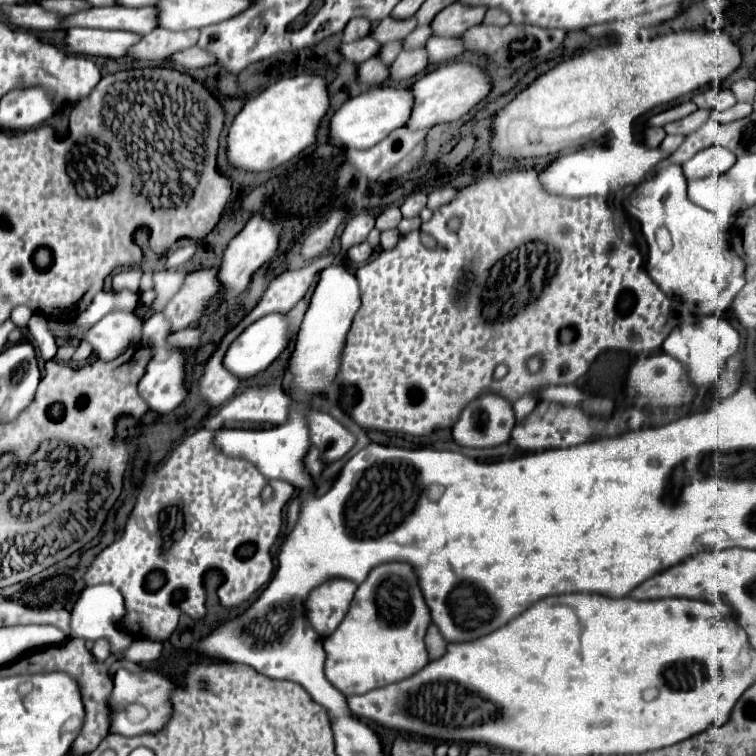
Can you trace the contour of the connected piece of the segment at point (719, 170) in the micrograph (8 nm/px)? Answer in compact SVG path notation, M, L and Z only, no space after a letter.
M710 146L702 152L698 152L694 158L682 164L686 178L704 178L710 174L724 174L728 172L736 162L736 156L732 150L724 146Z

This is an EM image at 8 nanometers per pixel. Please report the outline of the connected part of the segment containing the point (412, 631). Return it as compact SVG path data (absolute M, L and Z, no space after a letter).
M388 562L388 564L380 564L380 566L372 568L368 578L358 586L352 606L350 606L346 618L342 620L342 624L336 628L334 634L324 638L326 678L344 696L350 696L350 694L366 694L374 688L382 688L382 686L388 686L388 684L414 676L418 670L422 670L430 662L426 646L424 646L424 636L426 636L426 630L430 624L432 624L430 608L424 602L422 590L418 586L418 576L410 564Z

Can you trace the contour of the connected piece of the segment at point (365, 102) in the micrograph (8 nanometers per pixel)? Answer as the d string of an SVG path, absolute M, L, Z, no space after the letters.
M374 86L368 92L350 98L334 112L330 120L330 138L342 140L344 148L372 148L376 142L384 140L390 132L402 128L414 106L414 96L410 88L390 88L390 86Z

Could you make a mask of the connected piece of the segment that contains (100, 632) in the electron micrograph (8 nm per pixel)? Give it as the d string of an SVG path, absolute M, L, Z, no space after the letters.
M98 584L98 586L88 586L78 602L74 604L72 610L72 638L84 638L84 640L98 640L98 638L106 638L110 644L110 652L122 660L122 652L126 652L130 648L130 644L134 642L134 638L126 632L126 628L122 626L126 608L124 608L124 596L120 594L118 588L114 588L112 584Z

